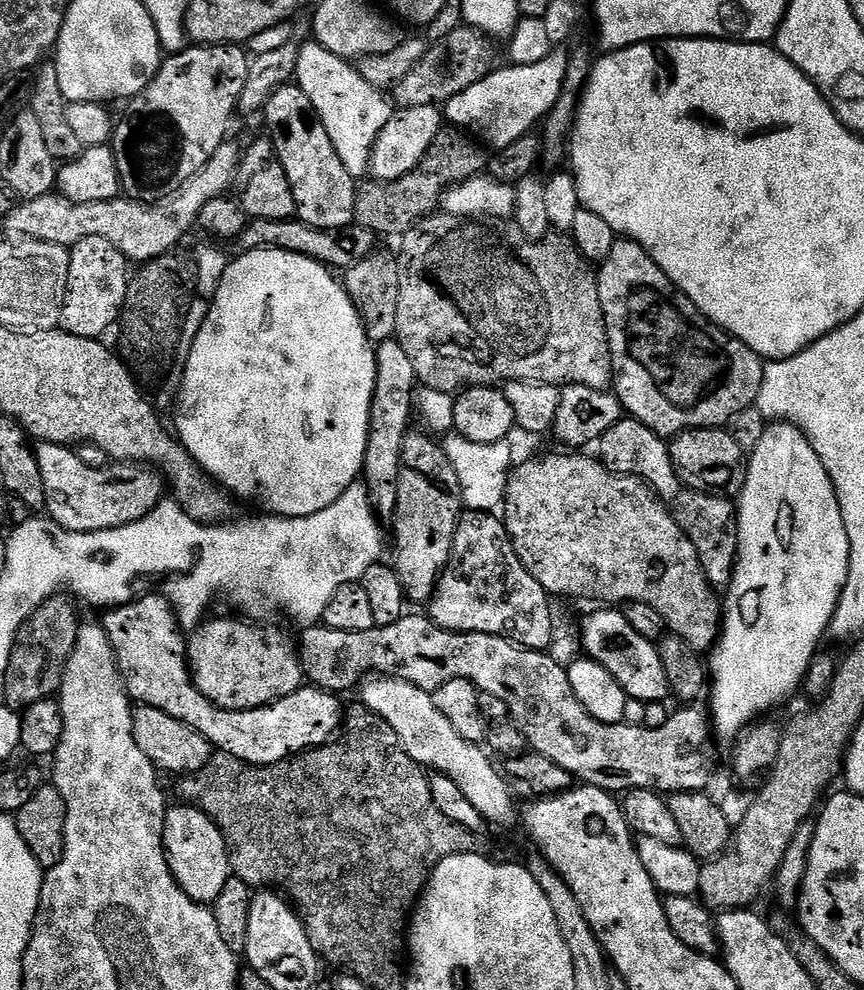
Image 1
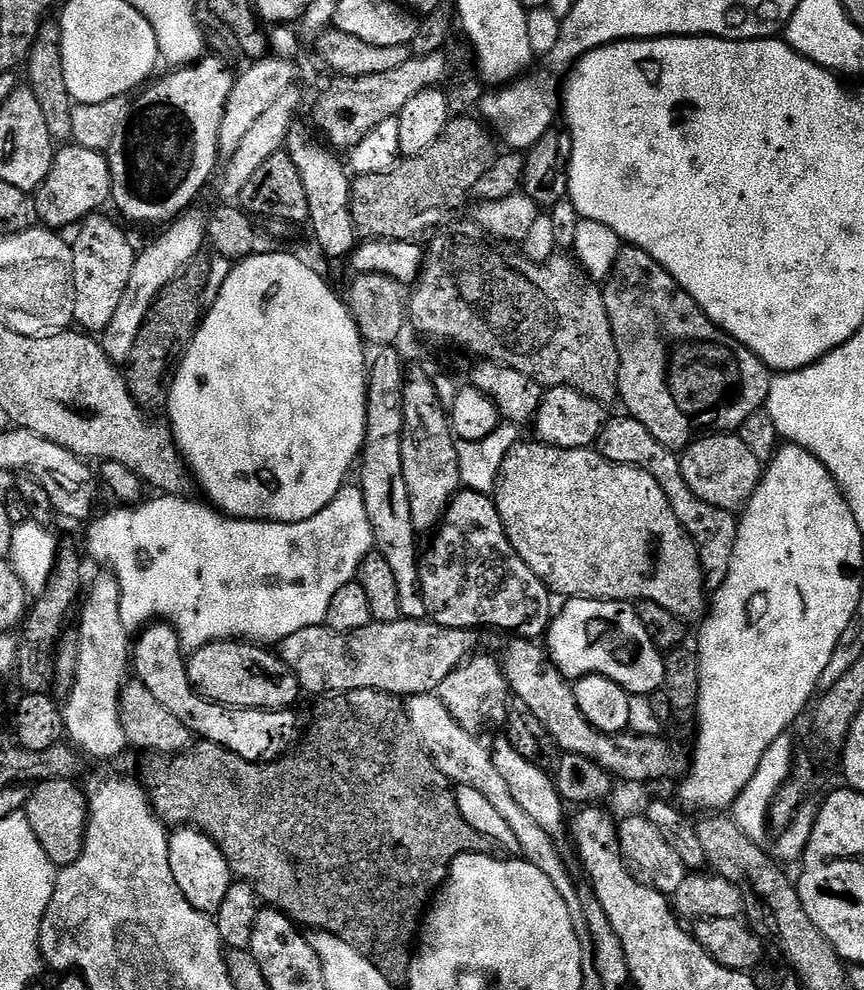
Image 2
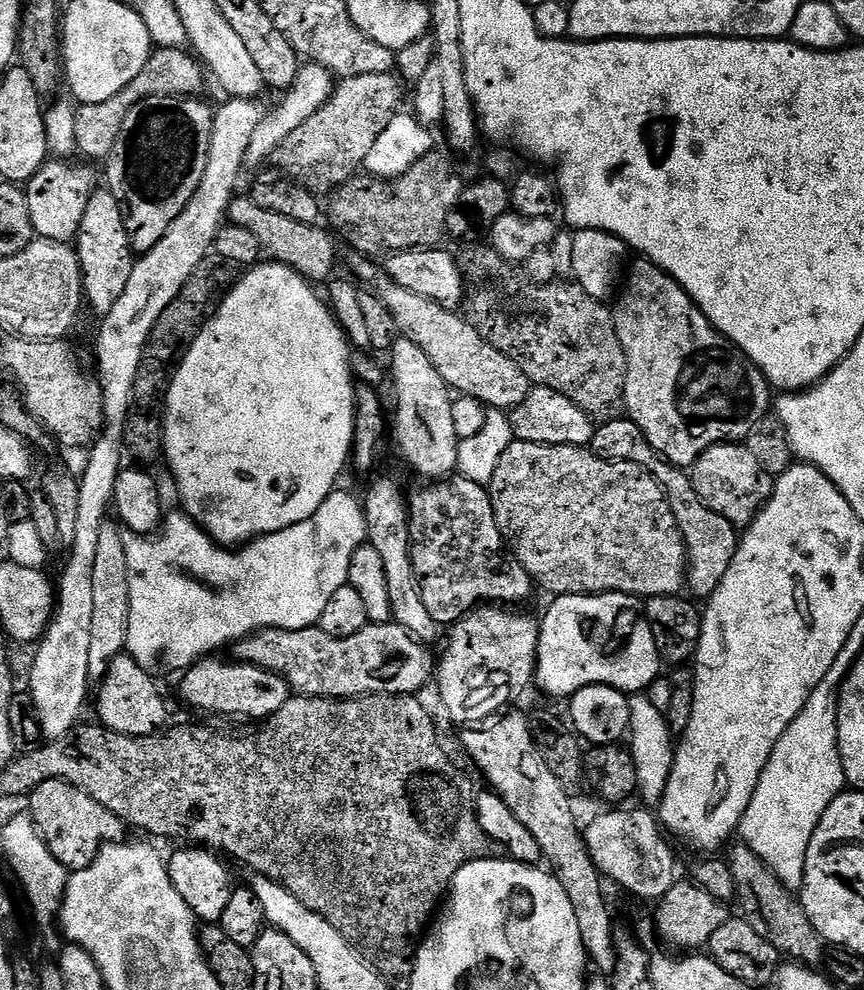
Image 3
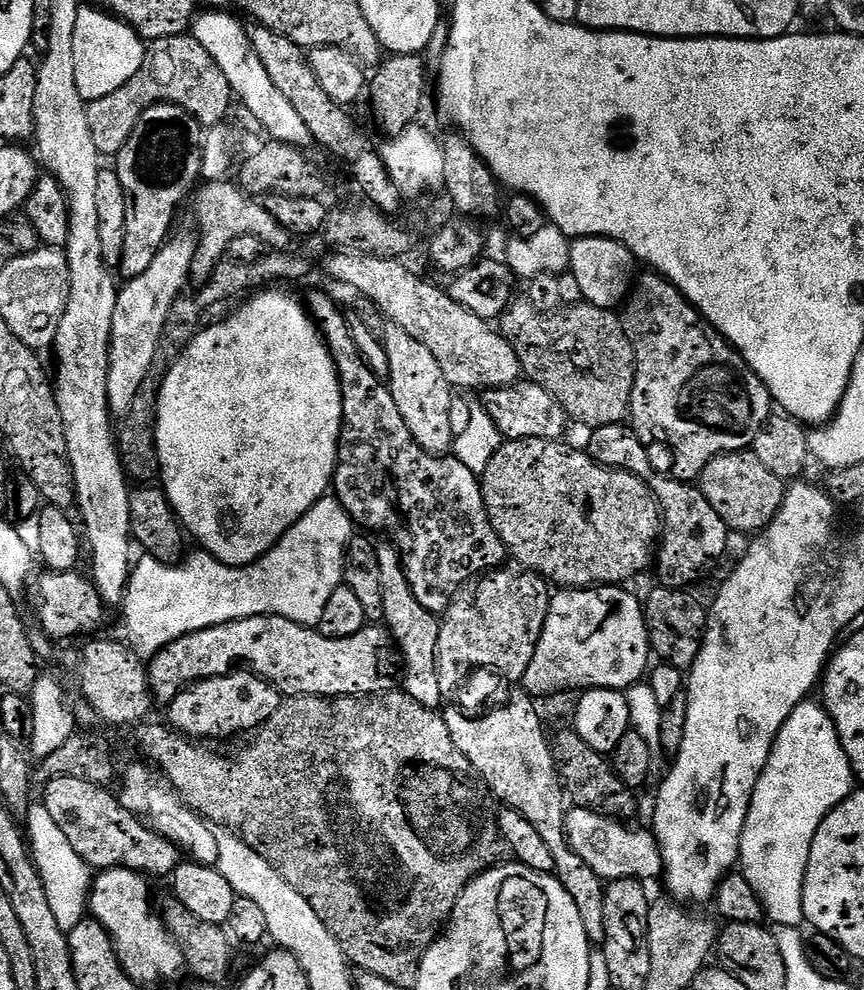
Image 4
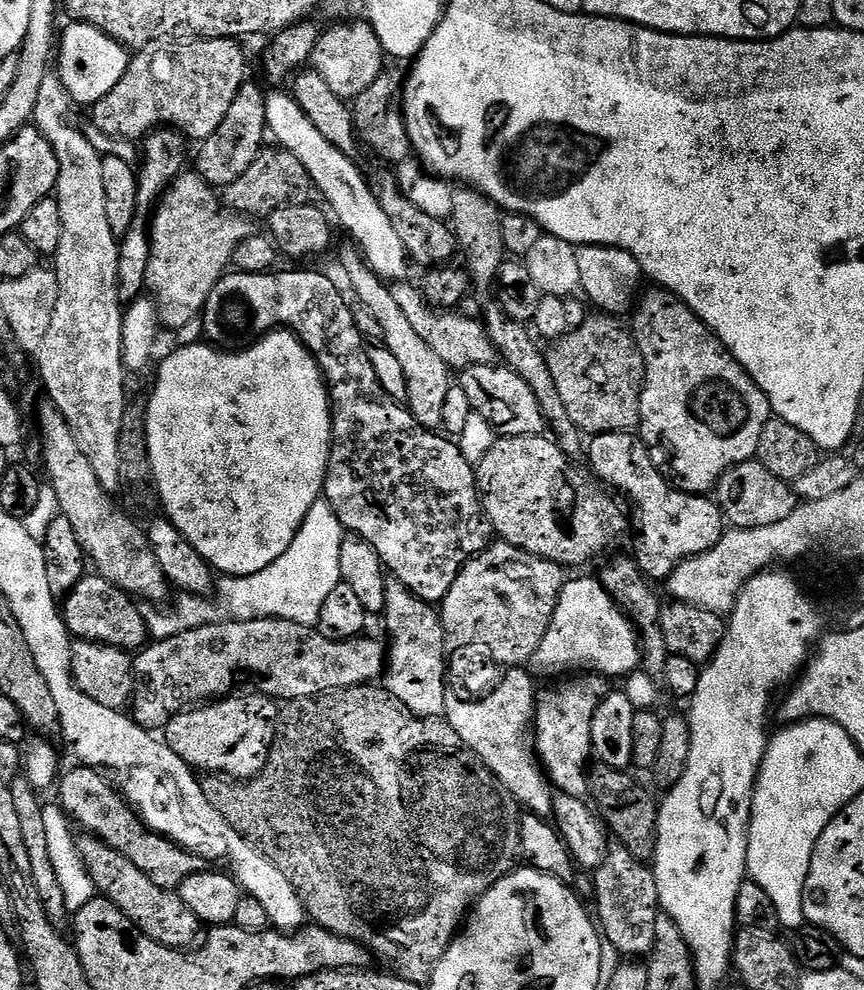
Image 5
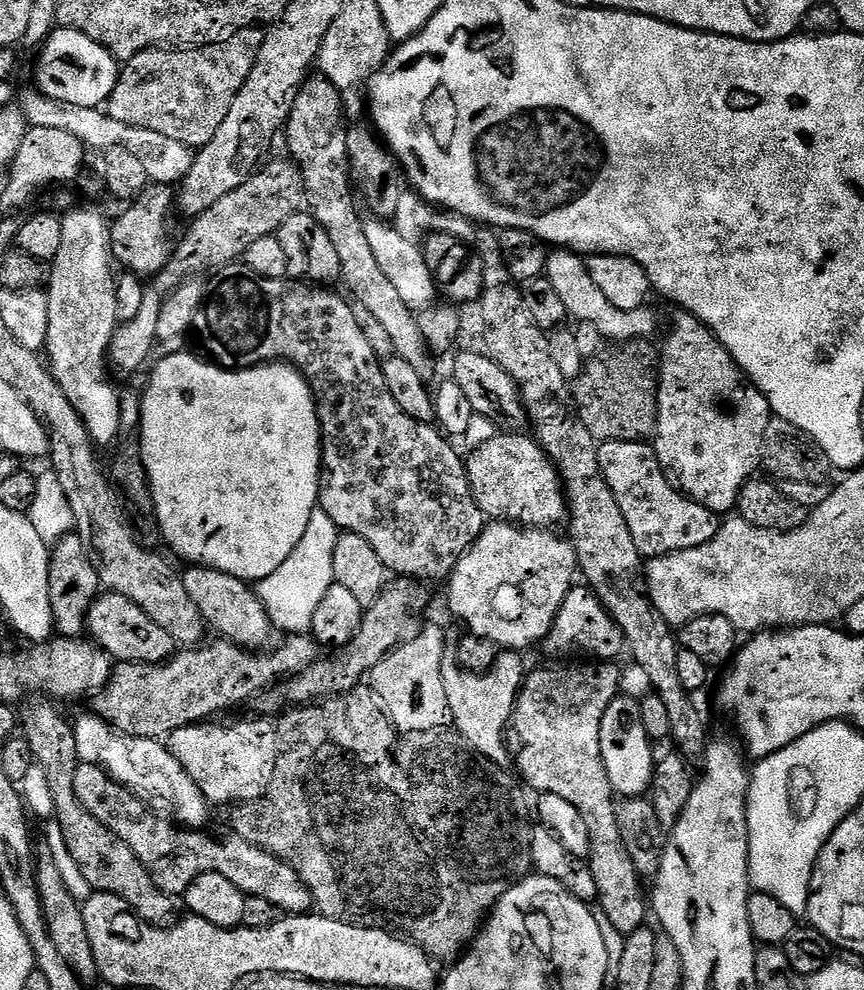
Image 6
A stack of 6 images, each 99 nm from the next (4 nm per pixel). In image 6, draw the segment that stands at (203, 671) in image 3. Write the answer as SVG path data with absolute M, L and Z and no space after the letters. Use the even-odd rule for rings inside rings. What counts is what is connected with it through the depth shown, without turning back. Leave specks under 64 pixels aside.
M232 720L229 724L216 723L220 722L187 724L171 732L166 737L166 745L170 754L182 764L209 805L239 806L245 800L257 800L259 796L267 793L270 782L274 778L274 766L278 762L276 724L268 720Z

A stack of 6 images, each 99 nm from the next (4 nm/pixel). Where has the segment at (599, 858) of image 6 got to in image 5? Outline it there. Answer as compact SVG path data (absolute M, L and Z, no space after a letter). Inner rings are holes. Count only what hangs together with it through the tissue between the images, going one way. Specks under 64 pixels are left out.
M576 674L561 679L553 688L539 693L534 717L534 752L553 789L566 796L587 797L590 792L590 763L592 751L592 715L607 698L609 681L599 674ZM616 842L609 847L602 866L598 866L594 870L594 876L596 876L596 912L594 908L594 916L598 921L598 928L603 939L610 946L614 946L614 950L621 957L647 957L654 946L654 938L656 937L654 922L661 911L655 871L645 861L634 858L634 854L630 854L630 850L626 850Z

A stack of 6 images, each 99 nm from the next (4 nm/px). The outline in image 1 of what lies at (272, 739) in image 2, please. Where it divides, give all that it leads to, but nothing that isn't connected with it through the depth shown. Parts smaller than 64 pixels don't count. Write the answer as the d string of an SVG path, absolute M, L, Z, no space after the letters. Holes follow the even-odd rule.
M141 596L131 604L105 611L103 616L102 623L116 652L129 697L137 705L157 708L170 714L170 718L178 718L178 722L186 722L223 755L248 764L277 764L310 748L320 748L341 731L341 697L315 686L302 686L286 698L245 712L228 712L211 704L192 682L186 636L166 596Z

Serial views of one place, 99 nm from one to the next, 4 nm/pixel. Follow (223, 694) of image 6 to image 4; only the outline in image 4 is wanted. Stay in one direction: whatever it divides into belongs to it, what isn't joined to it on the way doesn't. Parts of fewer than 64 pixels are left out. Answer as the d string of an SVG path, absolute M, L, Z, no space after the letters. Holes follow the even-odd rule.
M255 616L254 618L242 618L234 622L226 622L222 626L210 626L206 630L198 630L194 634L188 634L182 638L178 638L174 642L170 642L170 646L163 648L158 655L151 657L147 661L148 669L148 686L152 689L152 698L157 705L167 706L171 704L183 688L189 688L191 684L195 684L197 680L205 680L206 678L218 678L219 676L229 676L231 672L252 672L256 676L268 681L279 690L281 697L290 696L373 696L379 692L397 691L398 681L402 676L402 660L398 655L398 645L392 638L391 632L384 626L365 626L358 634L350 634L350 638L326 638L315 627L307 624L299 624L290 618L282 618L281 616Z

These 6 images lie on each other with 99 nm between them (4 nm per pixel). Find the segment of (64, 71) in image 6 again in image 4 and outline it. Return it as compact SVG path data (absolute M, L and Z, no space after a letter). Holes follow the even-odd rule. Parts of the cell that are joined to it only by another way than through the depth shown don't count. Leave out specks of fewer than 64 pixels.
M95 6L81 7L78 26L74 26L74 78L78 81L78 94L85 102L114 94L118 86L138 74L145 51L145 41L129 24Z

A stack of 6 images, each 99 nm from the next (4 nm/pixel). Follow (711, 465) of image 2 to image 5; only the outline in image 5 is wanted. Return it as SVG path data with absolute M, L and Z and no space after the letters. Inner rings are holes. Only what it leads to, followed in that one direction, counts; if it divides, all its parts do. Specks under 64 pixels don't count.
M753 458L726 470L714 489L714 499L720 506L720 513L725 521L734 528L757 528L774 526L774 522L783 522L794 514L798 497L789 481L770 474L766 466Z

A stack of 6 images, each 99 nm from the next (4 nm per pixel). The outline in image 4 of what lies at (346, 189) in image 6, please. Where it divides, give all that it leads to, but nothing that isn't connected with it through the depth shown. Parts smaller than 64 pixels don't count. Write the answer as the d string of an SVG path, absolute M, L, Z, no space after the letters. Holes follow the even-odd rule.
M385 323L382 339L388 359L386 380L392 390L394 406L398 406L398 414L402 414L406 426L410 426L410 434L414 434L422 450L437 454L451 453L454 437L450 430L450 406L454 399L454 389L446 382L442 366L438 366L434 354L430 354L430 350L426 350L418 338L410 338L402 326Z

